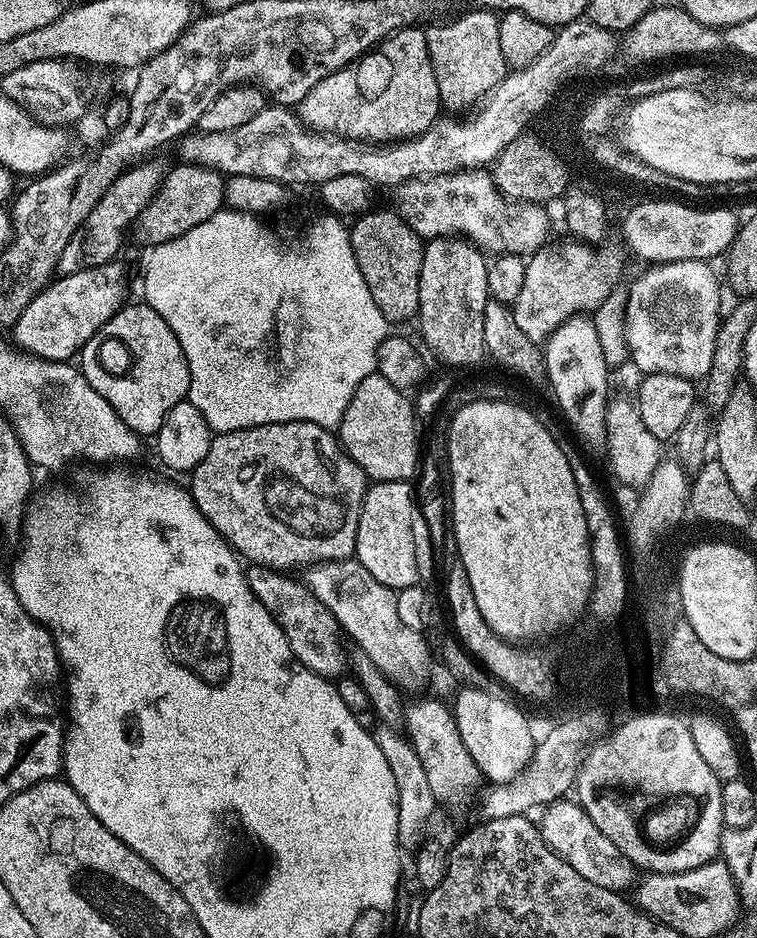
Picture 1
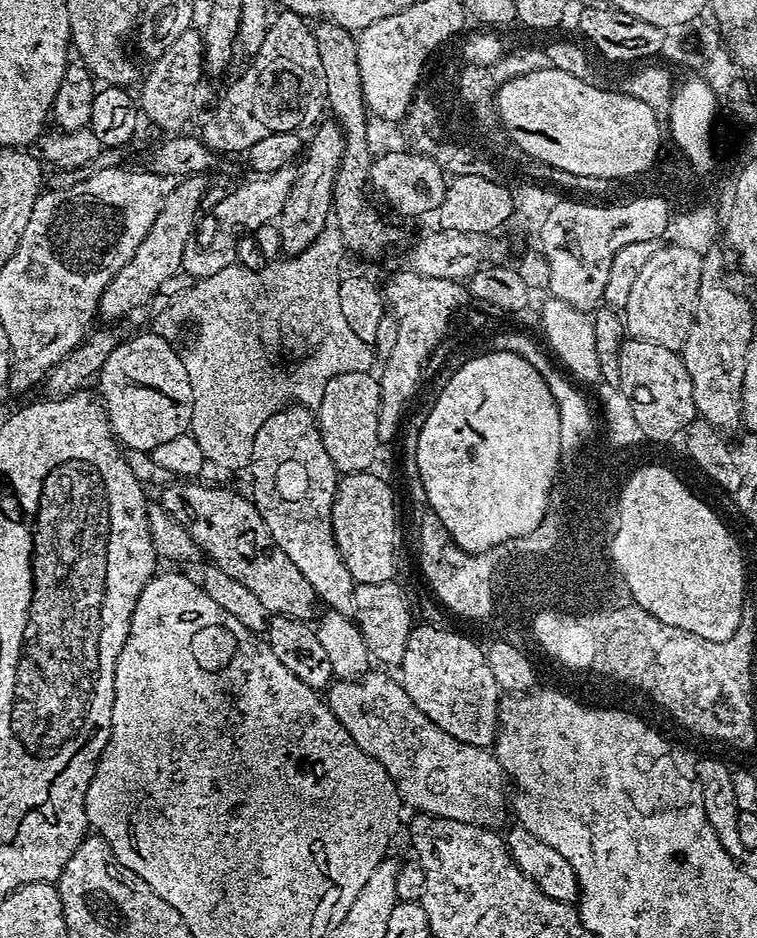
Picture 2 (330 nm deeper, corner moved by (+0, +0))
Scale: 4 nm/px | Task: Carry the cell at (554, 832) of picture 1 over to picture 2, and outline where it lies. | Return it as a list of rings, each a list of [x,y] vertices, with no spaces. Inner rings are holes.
[[[371,670],[361,677],[360,680],[344,681],[337,679],[335,683],[327,689],[326,703],[328,709],[334,713],[336,720],[350,734],[350,738],[354,738],[354,742],[363,750],[367,756],[374,758],[386,770],[386,774],[391,778],[392,785],[396,787],[396,793],[400,795],[401,801],[405,805],[408,804],[420,814],[430,816],[441,816],[442,818],[454,818],[454,822],[470,822],[471,824],[479,824],[485,828],[495,829],[496,824],[503,822],[507,816],[510,816],[510,804],[504,801],[504,780],[506,784],[506,773],[504,767],[497,762],[495,755],[488,748],[479,748],[478,746],[470,746],[466,742],[462,742],[458,738],[454,738],[450,734],[446,734],[446,730],[442,730],[442,726],[438,726],[434,722],[430,722],[430,718],[426,718],[426,714],[422,714],[422,710],[418,710],[418,706],[414,706],[414,702],[410,698],[410,694],[406,694],[403,683],[399,679],[391,680],[384,672]]]

